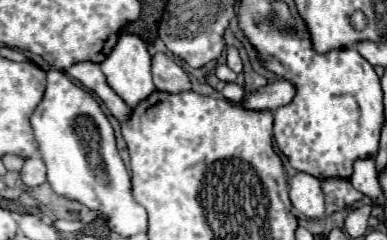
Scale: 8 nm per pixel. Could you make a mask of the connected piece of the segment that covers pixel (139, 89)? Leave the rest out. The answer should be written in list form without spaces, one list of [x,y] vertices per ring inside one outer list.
[[[121,34],[119,44],[111,50],[111,56],[103,60],[101,70],[107,78],[107,84],[125,100],[129,108],[135,108],[139,102],[149,98],[157,88],[153,84],[153,74],[151,74],[151,54],[147,50],[147,44],[133,34]]]

